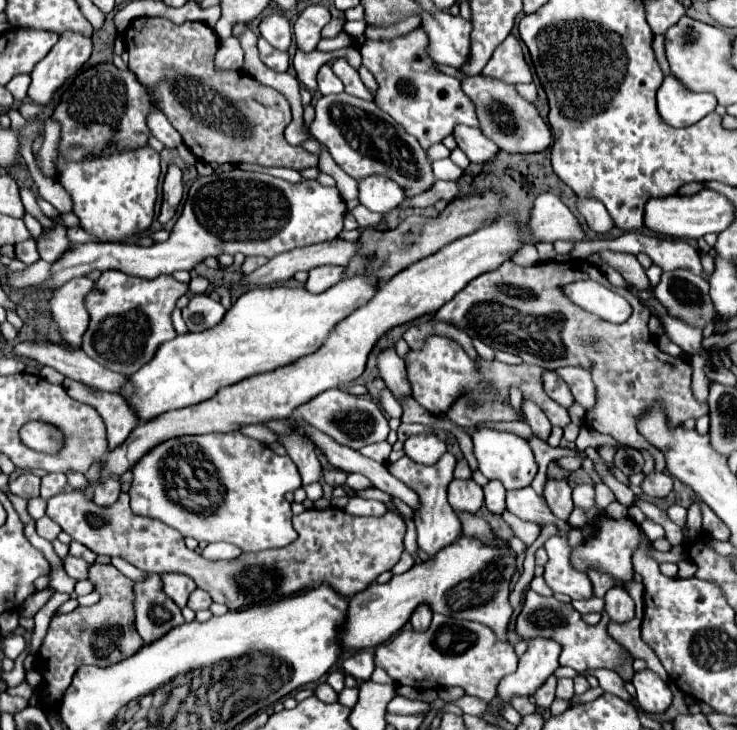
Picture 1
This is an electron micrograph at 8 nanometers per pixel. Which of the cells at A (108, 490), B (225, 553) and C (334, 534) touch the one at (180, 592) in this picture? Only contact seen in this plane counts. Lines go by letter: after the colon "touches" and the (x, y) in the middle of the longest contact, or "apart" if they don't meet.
A: apart
B: apart
C: touches (183, 573)

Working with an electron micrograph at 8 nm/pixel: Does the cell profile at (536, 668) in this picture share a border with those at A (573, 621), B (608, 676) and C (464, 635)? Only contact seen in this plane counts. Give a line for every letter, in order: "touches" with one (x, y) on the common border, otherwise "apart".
A: touches (552, 639)
B: apart
C: touches (504, 676)

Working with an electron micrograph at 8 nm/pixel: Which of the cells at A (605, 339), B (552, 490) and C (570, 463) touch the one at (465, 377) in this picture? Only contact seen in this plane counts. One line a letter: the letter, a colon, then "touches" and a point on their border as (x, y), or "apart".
A: touches (535, 364)
B: apart
C: apart

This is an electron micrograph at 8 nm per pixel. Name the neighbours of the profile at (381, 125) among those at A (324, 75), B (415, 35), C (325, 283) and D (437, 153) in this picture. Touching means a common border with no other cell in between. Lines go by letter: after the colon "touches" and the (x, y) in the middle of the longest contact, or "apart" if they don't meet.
A: touches (332, 93)
B: touches (400, 125)
C: apart
D: touches (427, 157)

